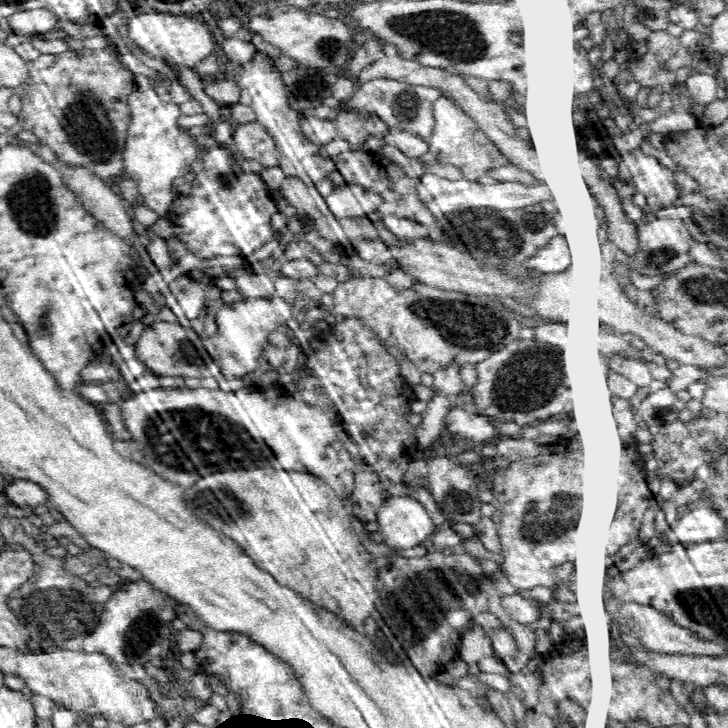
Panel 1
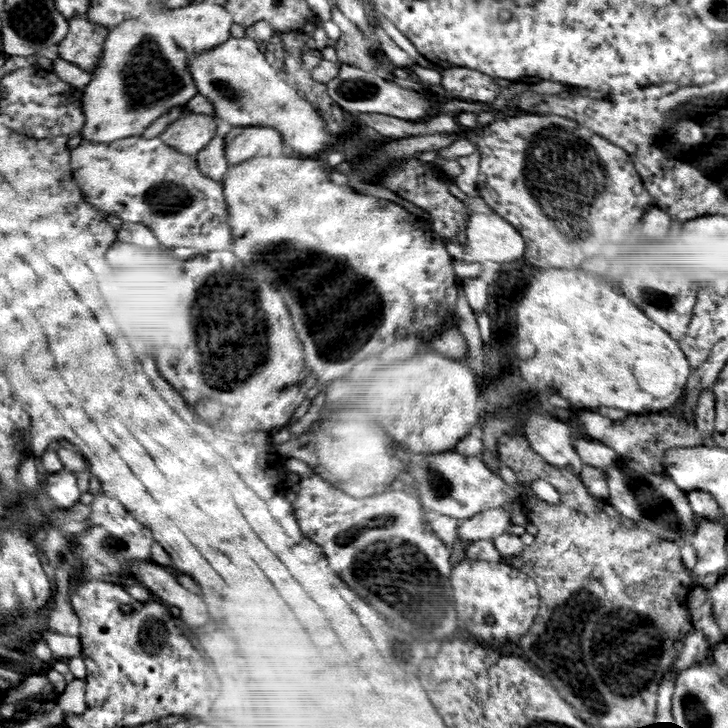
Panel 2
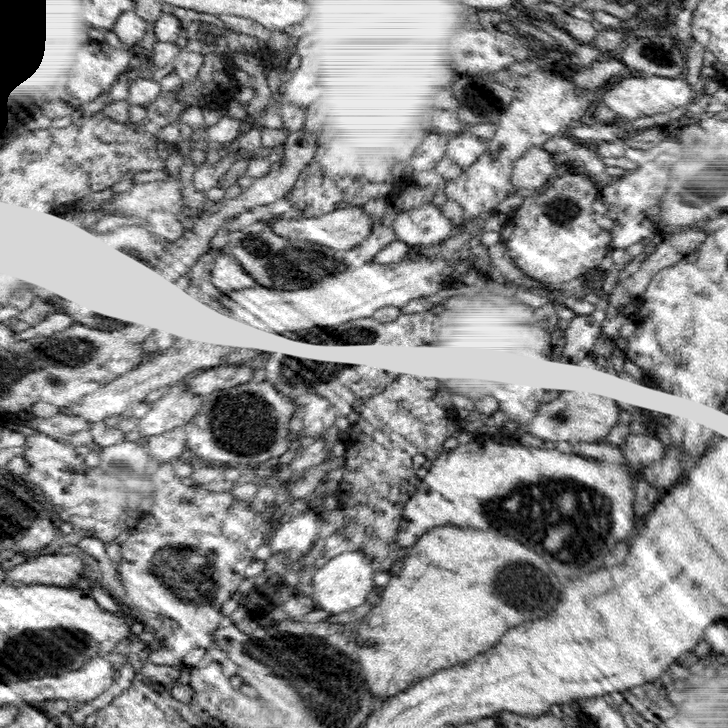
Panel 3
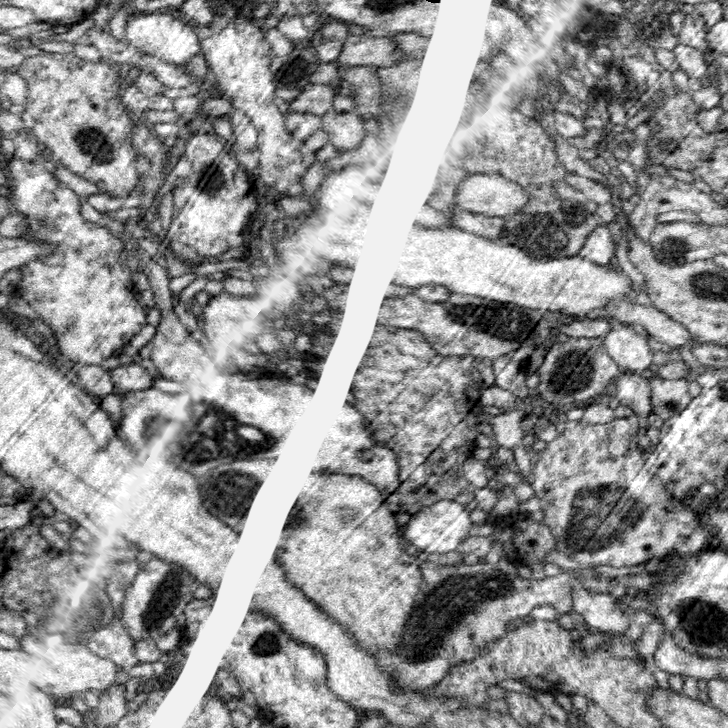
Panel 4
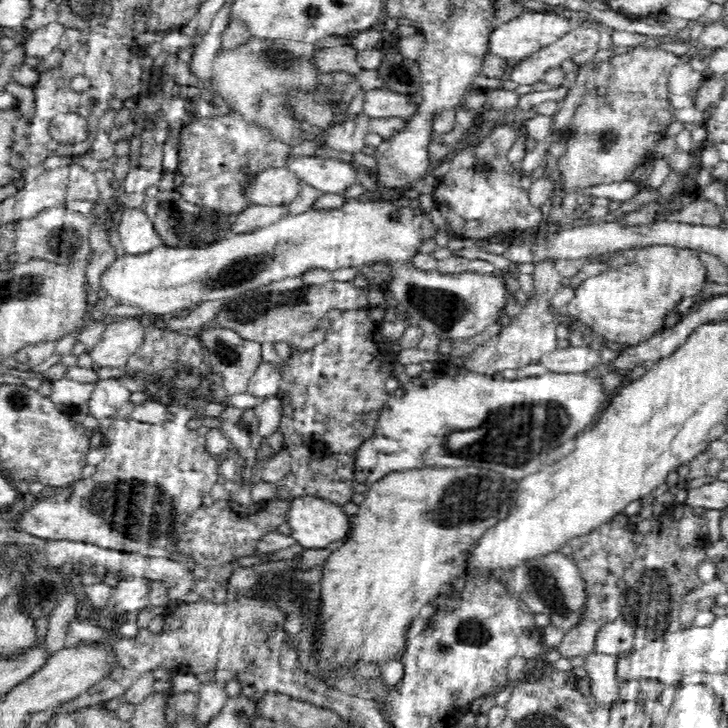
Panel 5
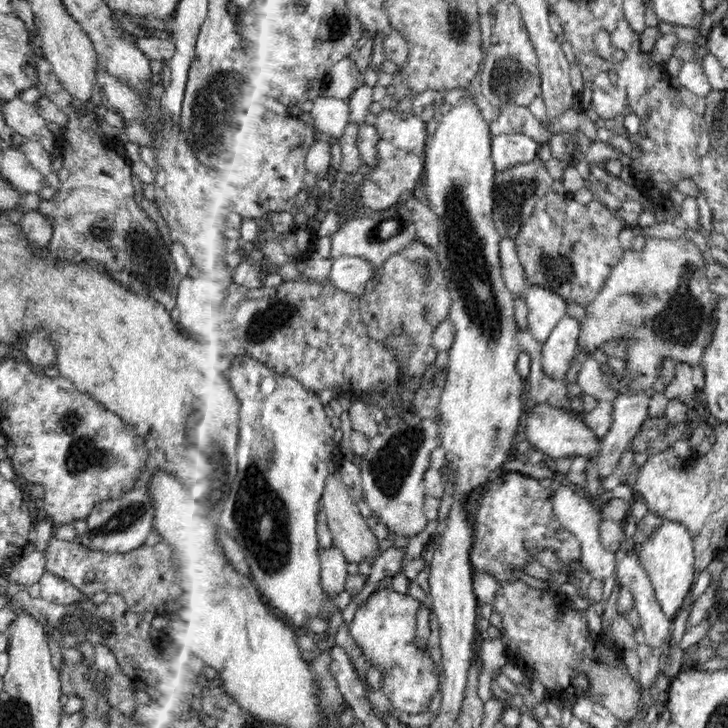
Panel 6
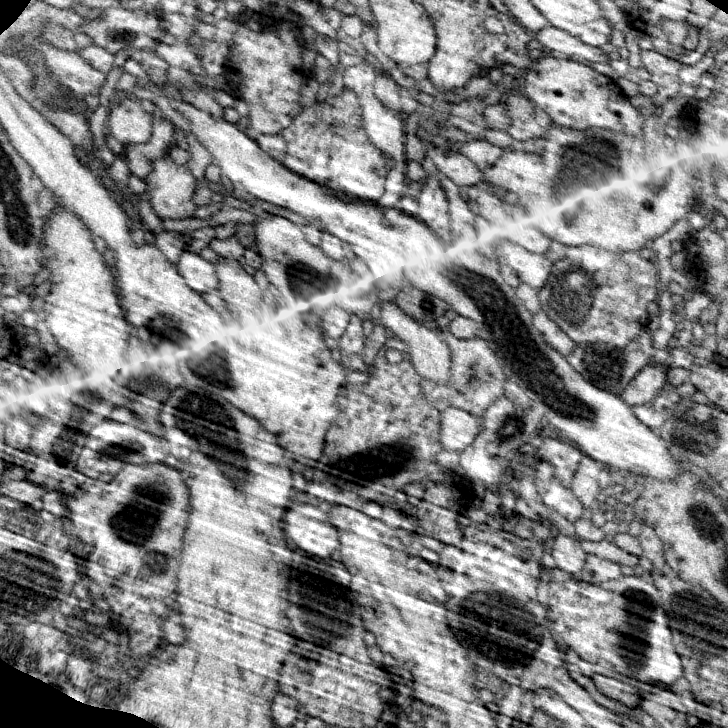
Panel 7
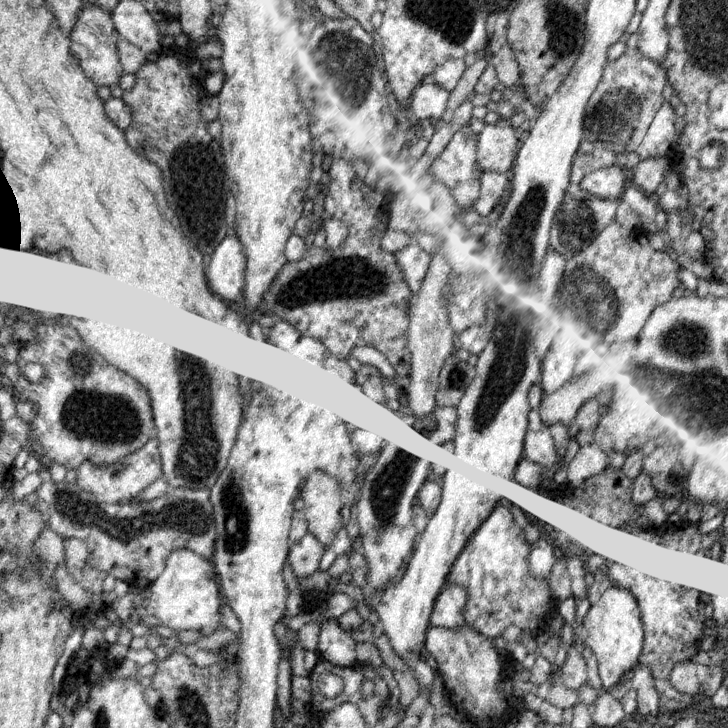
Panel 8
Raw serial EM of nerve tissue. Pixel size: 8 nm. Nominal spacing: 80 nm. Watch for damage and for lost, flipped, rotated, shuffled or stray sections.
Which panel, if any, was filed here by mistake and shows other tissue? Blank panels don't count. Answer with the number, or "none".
2

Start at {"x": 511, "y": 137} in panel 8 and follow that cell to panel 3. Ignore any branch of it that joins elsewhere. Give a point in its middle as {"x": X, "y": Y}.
{"x": 174, "y": 409}

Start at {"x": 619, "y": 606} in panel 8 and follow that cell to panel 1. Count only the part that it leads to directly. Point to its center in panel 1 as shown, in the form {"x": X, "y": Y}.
{"x": 174, "y": 39}

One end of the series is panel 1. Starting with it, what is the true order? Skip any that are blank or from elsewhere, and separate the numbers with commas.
1, 3, 4, 5, 6, 7, 8

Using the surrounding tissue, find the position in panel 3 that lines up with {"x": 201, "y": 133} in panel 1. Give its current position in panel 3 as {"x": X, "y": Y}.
{"x": 599, "y": 171}

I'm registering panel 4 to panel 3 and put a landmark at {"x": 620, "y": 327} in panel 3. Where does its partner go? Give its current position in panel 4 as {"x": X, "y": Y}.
{"x": 151, "y": 298}

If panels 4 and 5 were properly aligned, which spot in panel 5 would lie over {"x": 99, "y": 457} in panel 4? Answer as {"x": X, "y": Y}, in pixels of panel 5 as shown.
{"x": 613, "y": 440}

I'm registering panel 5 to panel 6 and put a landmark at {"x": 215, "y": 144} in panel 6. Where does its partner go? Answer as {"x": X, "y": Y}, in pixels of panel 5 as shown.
{"x": 155, "y": 515}

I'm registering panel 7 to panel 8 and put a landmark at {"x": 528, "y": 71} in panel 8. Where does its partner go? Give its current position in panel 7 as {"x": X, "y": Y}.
{"x": 662, "y": 523}

